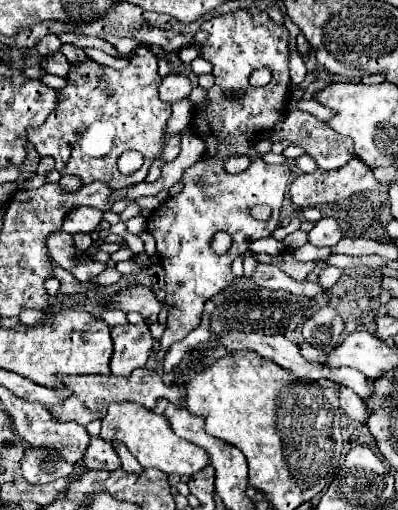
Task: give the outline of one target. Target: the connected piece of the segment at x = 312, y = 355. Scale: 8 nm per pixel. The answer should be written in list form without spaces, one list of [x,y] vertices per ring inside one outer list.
[[[303,341],[303,343],[299,347],[300,352],[302,356],[310,361],[317,361],[320,364],[324,365],[326,360],[326,354],[323,352],[323,350],[319,350],[316,348],[313,348],[310,344],[307,344],[307,342]]]

